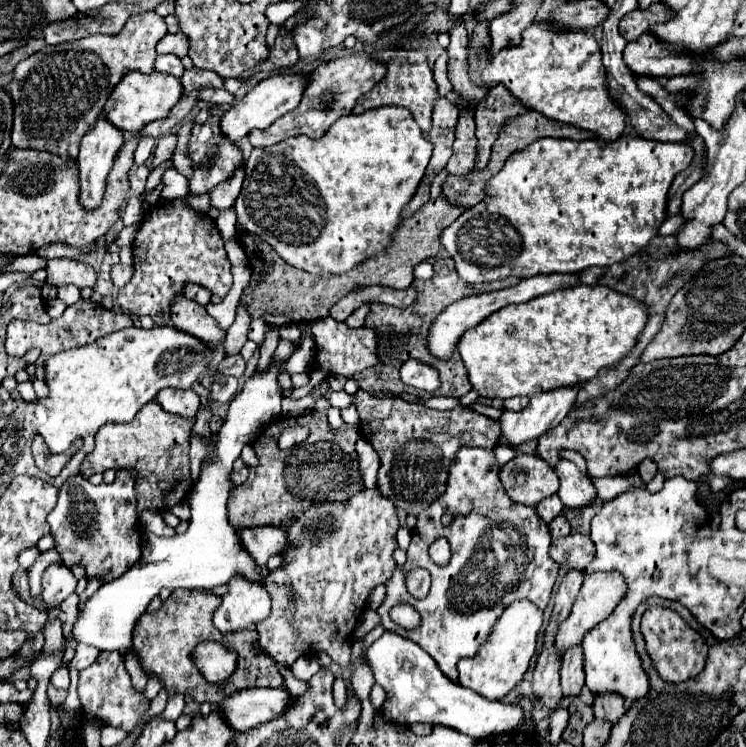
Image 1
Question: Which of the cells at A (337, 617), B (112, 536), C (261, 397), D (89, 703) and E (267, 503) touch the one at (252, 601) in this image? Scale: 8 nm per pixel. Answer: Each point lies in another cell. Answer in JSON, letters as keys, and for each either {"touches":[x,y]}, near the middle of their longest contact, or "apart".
{"A":{"touches":[270,605]},"B":"apart","C":{"touches":[246,578]},"D":"apart","E":"apart"}

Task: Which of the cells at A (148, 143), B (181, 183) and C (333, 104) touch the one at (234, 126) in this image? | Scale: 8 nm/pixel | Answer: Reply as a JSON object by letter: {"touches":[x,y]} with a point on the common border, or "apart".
{"A":"apart","B":"apart","C":{"touches":[286,113]}}

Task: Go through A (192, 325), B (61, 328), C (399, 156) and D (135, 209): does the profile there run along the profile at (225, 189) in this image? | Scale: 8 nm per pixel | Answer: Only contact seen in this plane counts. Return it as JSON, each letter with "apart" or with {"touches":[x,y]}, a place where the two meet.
{"A":"apart","B":"apart","C":{"touches":[241,188]},"D":"apart"}

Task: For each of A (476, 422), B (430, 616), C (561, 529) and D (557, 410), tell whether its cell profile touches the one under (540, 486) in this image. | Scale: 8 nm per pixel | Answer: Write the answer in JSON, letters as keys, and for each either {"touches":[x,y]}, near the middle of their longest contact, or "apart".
{"A":"apart","B":{"touches":[508,495]},"C":"apart","D":{"touches":[511,460]}}

